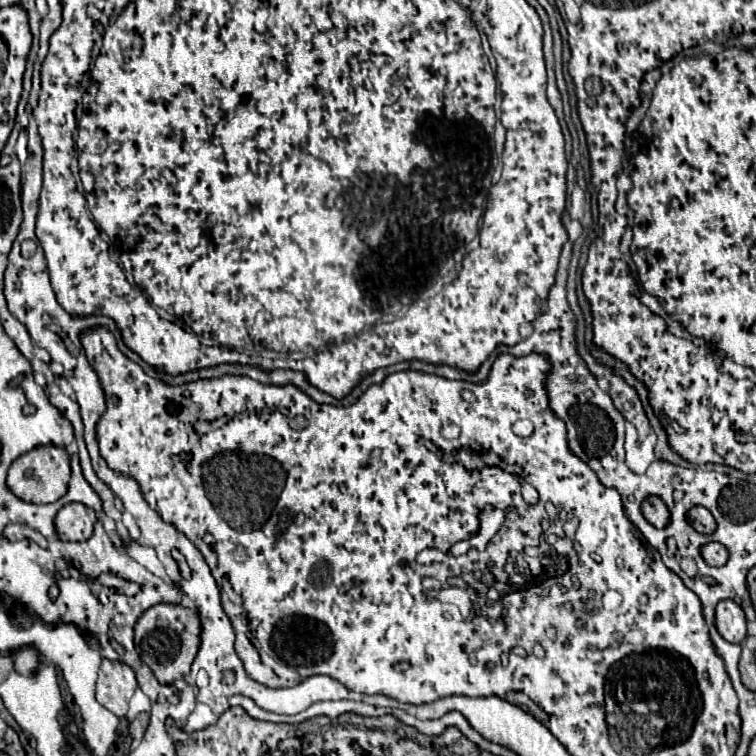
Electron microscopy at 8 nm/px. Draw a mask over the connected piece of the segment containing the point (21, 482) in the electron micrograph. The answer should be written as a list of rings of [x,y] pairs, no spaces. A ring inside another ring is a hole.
[[[39,446],[23,456],[19,456],[7,474],[7,486],[9,490],[25,500],[25,502],[33,502],[33,504],[47,504],[47,502],[57,502],[65,492],[67,492],[67,484],[69,484],[69,456],[63,448],[57,446]],[[25,470],[33,470],[33,476],[25,476]]]

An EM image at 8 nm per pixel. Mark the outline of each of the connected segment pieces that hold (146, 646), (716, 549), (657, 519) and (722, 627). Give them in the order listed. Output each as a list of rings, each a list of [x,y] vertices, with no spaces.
[[[159,604],[141,614],[135,624],[135,646],[139,648],[141,660],[153,670],[161,684],[171,684],[189,674],[191,662],[199,650],[199,630],[197,612],[181,604]]]
[[[709,542],[707,546],[703,546],[703,558],[709,566],[723,566],[729,560],[729,552],[723,544]]]
[[[649,496],[643,502],[643,516],[647,518],[647,522],[651,522],[655,528],[665,528],[669,524],[669,508],[665,506],[665,502],[657,496]]]
[[[721,600],[717,604],[717,628],[727,642],[741,644],[747,636],[747,618],[743,608],[733,600]]]

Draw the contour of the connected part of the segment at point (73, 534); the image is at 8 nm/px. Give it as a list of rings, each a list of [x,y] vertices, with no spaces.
[[[71,502],[63,506],[55,516],[55,530],[61,540],[87,540],[93,534],[97,516],[91,508]]]

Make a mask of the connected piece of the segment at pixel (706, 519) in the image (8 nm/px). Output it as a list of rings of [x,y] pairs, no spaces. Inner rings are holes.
[[[703,506],[691,508],[691,512],[689,512],[689,522],[691,522],[691,526],[693,526],[697,532],[701,532],[701,534],[713,534],[713,532],[717,530],[717,522],[715,522],[713,514],[711,514],[707,508],[703,508]]]

